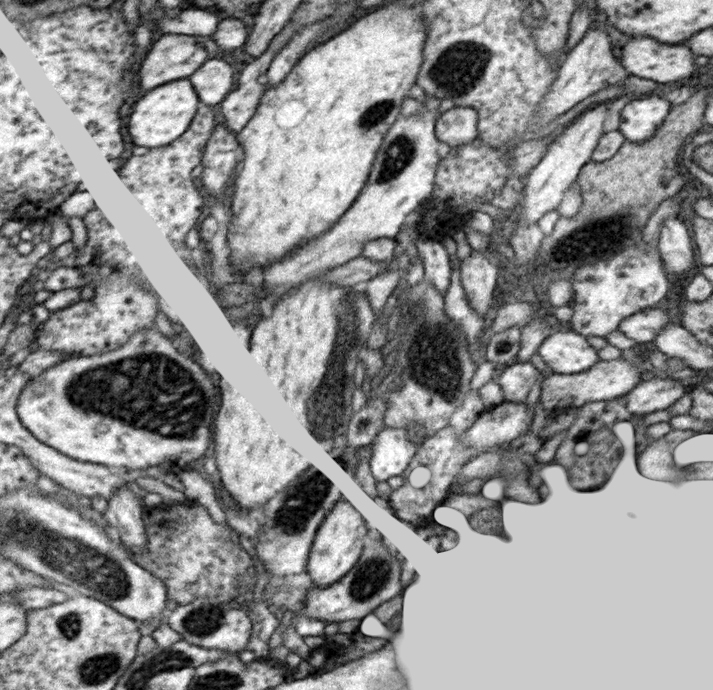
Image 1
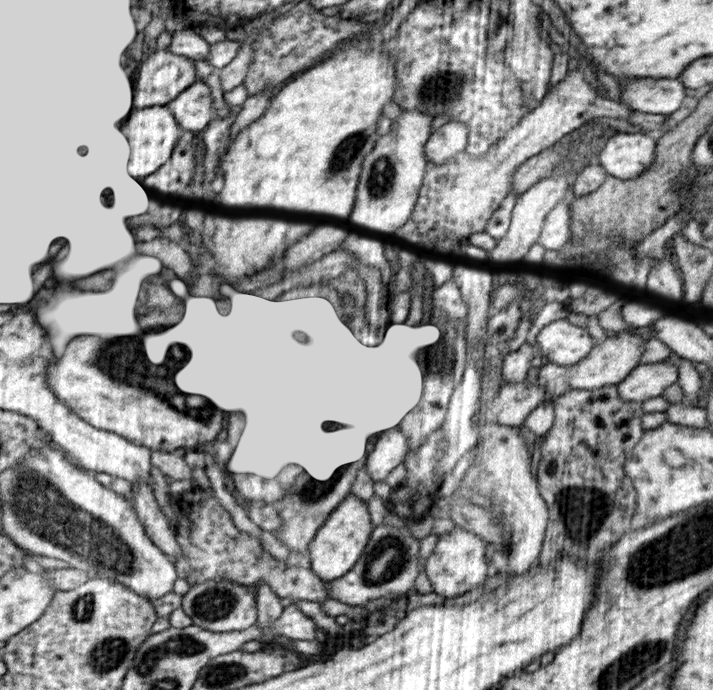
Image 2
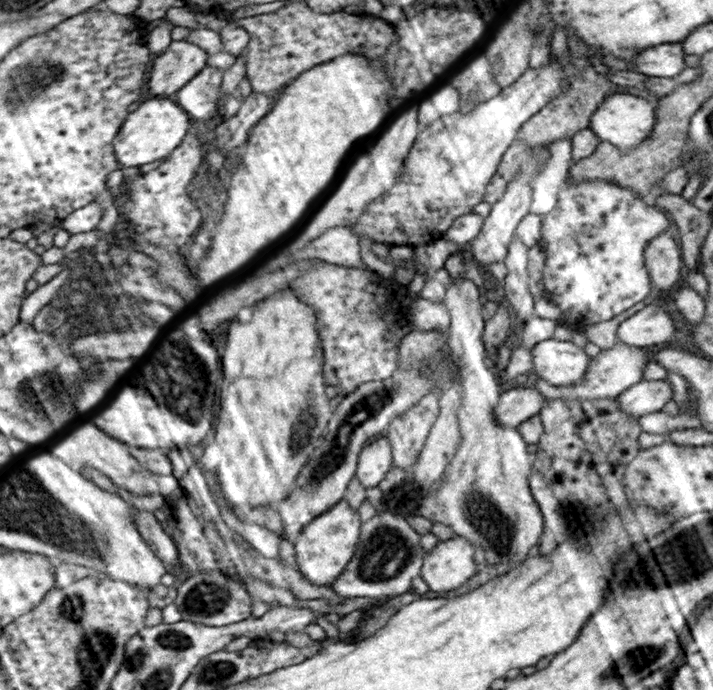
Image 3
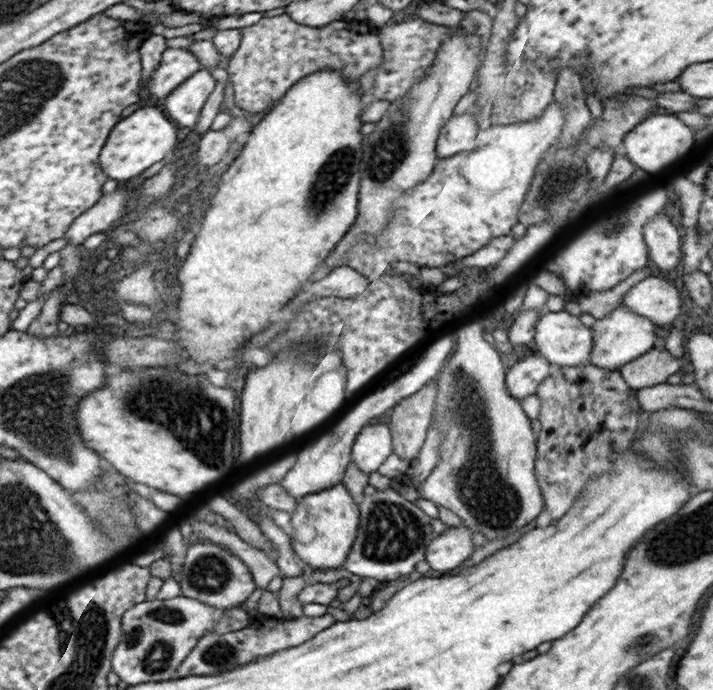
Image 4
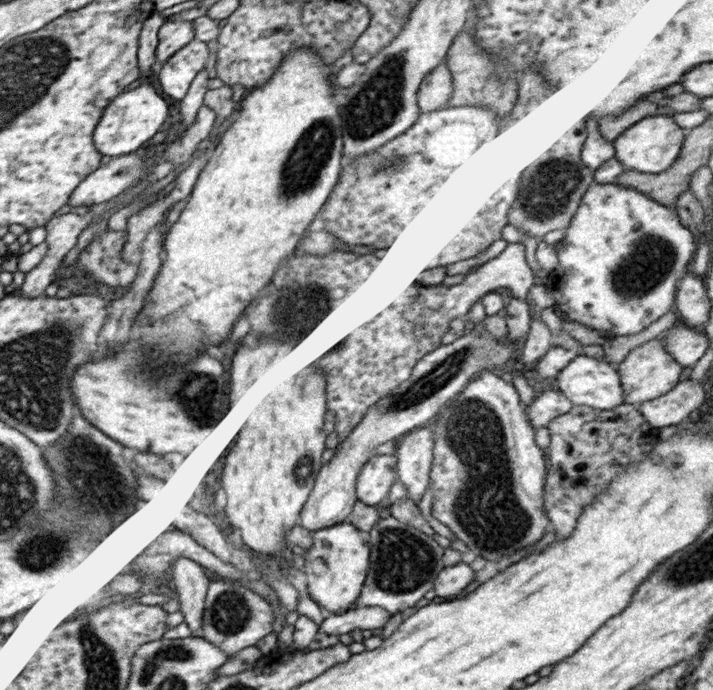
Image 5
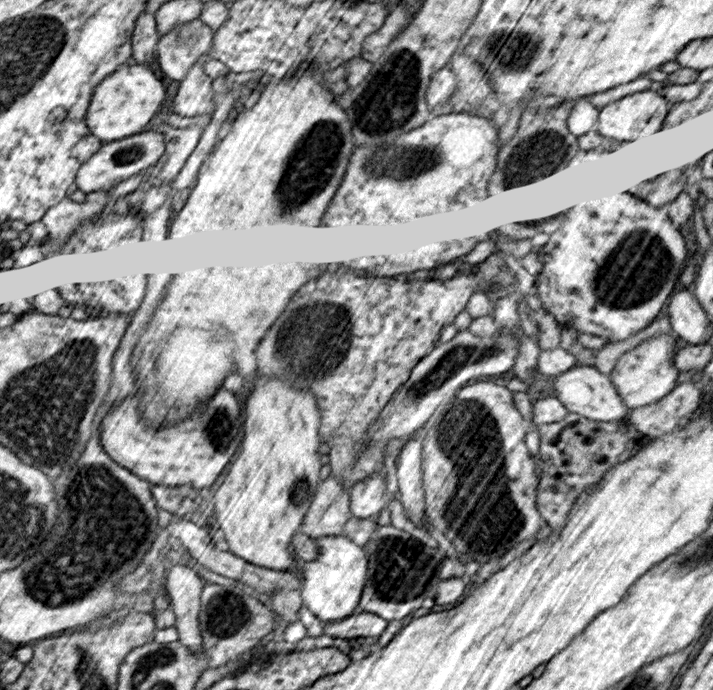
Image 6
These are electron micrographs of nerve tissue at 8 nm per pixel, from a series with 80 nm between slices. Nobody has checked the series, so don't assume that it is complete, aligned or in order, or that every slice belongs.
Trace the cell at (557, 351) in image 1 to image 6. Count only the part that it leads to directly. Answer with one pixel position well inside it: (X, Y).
(585, 391)

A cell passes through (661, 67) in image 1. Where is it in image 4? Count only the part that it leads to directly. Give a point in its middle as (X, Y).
(706, 80)

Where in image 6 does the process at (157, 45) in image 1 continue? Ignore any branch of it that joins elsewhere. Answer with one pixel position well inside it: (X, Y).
(185, 9)

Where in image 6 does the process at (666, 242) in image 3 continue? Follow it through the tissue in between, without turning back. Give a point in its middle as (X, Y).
(689, 322)

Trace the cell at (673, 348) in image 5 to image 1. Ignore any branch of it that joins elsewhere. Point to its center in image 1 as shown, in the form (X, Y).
(642, 328)

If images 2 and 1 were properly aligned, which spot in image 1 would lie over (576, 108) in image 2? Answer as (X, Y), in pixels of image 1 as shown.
(591, 77)

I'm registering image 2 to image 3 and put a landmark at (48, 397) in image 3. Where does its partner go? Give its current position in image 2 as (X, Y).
(38, 368)

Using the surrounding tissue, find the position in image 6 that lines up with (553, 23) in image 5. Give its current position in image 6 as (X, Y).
(562, 23)

